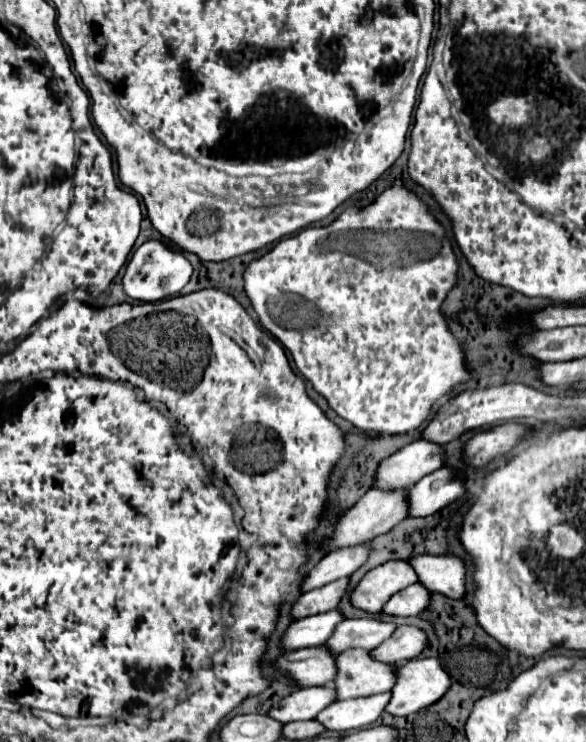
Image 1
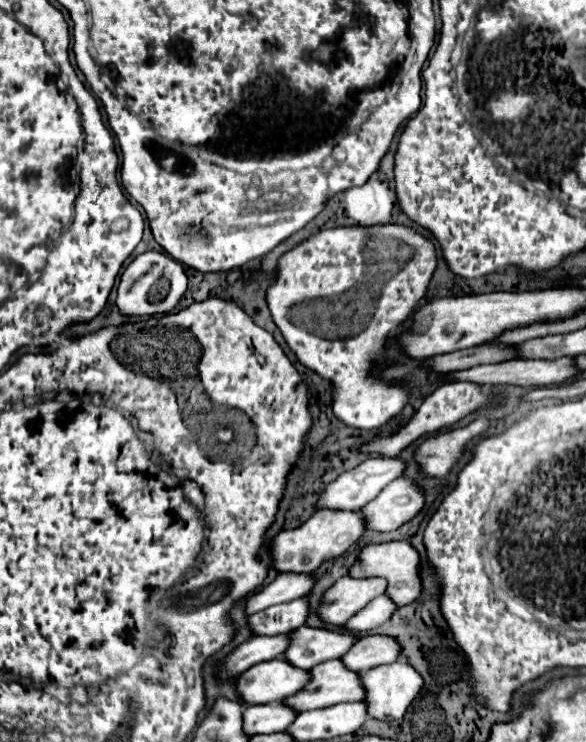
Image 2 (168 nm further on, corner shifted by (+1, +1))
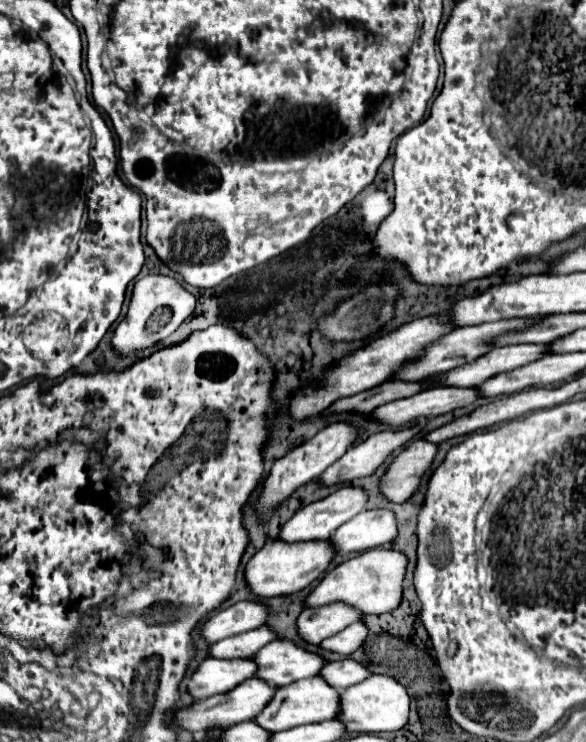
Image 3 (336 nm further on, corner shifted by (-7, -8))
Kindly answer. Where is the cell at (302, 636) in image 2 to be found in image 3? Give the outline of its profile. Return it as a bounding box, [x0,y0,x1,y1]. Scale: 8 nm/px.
[250,640,324,686]

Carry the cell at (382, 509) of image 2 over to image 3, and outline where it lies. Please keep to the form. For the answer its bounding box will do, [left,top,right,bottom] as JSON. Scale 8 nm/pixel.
[330,510,398,554]

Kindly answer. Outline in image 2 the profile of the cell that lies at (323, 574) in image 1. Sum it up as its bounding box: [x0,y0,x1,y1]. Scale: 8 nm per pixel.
[246,573,316,615]

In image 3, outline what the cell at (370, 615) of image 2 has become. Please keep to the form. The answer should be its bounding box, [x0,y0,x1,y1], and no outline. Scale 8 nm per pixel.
[320,622,368,656]

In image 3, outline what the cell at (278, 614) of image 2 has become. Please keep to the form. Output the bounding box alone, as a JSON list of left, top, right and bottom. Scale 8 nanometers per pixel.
[208,626,276,660]

